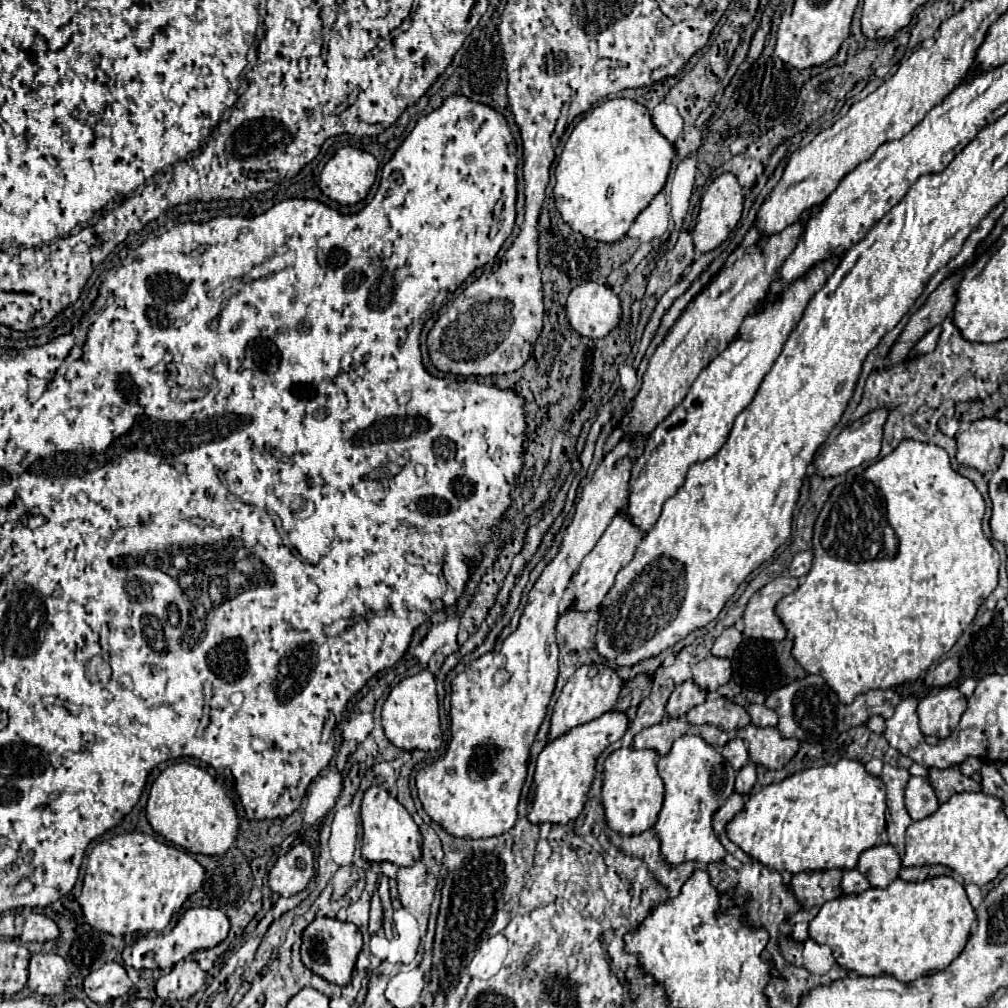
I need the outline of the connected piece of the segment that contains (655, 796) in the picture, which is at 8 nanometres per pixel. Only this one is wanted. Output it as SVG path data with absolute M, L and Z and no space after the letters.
M621 747L605 759L605 783L603 783L603 807L607 825L621 835L637 835L651 829L657 821L663 803L665 785L657 773L657 753L651 749Z

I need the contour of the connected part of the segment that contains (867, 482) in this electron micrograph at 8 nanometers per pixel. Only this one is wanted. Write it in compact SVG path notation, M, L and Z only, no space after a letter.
M903 439L897 449L893 449L889 455L879 459L877 463L871 463L863 473L855 475L853 479L837 485L829 499L825 501L817 521L815 521L815 533L813 533L813 567L807 573L805 581L799 585L799 589L787 597L783 597L777 603L775 613L783 621L785 629L793 633L795 645L793 645L793 657L797 663L807 671L821 675L827 685L837 693L841 703L851 703L857 695L869 691L869 689L889 689L897 687L905 681L915 681L923 671L931 667L931 663L939 661L959 639L959 635L965 631L967 625L975 619L977 609L983 605L983 601L995 591L997 587L997 575L999 575L999 553L993 549L991 541L985 537L981 519L985 513L985 499L975 487L973 481L957 473L951 463L945 449L921 443L913 439Z

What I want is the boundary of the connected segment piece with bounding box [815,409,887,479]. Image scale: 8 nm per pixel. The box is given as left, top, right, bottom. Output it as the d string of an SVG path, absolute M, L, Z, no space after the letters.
M877 409L867 413L865 417L857 419L853 425L849 425L847 429L843 429L837 439L829 445L823 447L823 451L819 453L819 457L815 459L815 475L829 479L833 475L843 475L853 467L859 467L863 461L875 461L879 457L881 451L881 435L883 435L883 423L885 423L887 411L885 409Z

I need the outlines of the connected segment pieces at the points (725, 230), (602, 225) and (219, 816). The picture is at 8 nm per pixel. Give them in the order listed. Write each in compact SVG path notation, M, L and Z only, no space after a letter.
M731 173L719 175L709 185L709 189L705 191L705 195L701 199L697 225L693 229L693 243L695 243L695 247L699 251L703 251L703 253L719 247L729 237L729 233L733 231L733 227L739 223L741 211L743 211L743 193L741 193L741 185L739 185L737 177L731 175Z
M623 97L609 99L585 115L569 135L555 169L555 207L573 231L615 243L663 189L673 155L673 145L655 131L647 107Z
M187 761L169 765L155 779L147 801L147 821L167 841L201 855L223 855L239 829L233 801L225 789L205 769Z

